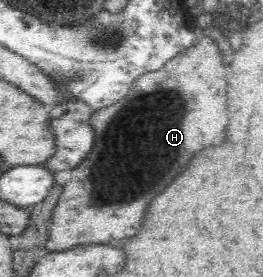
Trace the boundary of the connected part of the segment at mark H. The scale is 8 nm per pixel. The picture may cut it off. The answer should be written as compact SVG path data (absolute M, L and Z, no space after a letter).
M201 32L192 46L178 53L161 69L138 77L122 101L93 113L90 122L95 132L95 145L84 161L71 170L70 179L62 187L50 219L49 237L44 243L47 253L65 251L77 244L113 245L111 241L135 235L141 229L147 203L181 173L193 153L225 139L228 67L223 61L212 36Z

